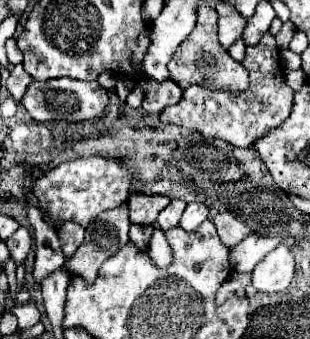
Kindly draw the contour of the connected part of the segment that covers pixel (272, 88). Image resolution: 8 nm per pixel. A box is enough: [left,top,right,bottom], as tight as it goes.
[161,32,293,148]

